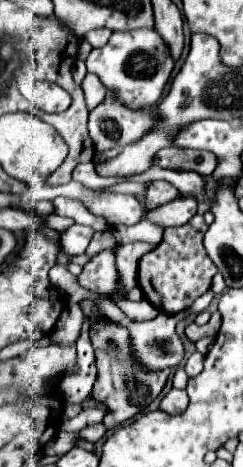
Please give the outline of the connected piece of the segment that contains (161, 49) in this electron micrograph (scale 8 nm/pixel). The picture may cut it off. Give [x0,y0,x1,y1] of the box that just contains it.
[86,29,174,107]

